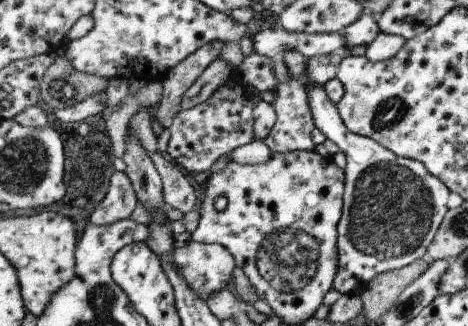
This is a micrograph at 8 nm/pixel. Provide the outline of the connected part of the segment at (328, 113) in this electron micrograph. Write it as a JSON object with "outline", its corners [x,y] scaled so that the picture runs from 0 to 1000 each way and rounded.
{"outline":[[[684,258],[662,264],[662,334],[671,350],[671,365],[675,368],[677,387],[707,426],[724,445],[729,463],[735,466],[744,500],[737,515],[739,521],[739,586],[735,589],[735,641],[731,644],[731,675],[724,684],[724,724],[722,724],[722,764],[724,764],[724,822],[722,840],[714,853],[714,887],[726,896],[731,905],[754,905],[771,908],[780,896],[788,868],[806,853],[814,837],[825,837],[831,831],[853,828],[861,819],[874,816],[880,804],[895,798],[908,785],[915,773],[921,748],[927,745],[929,721],[936,718],[938,702],[944,696],[947,678],[953,672],[955,653],[962,647],[959,632],[959,595],[964,595],[962,577],[938,546],[921,534],[919,518],[912,515],[910,503],[904,497],[872,488],[865,482],[855,482],[846,475],[835,457],[823,454],[816,442],[810,442],[803,429],[788,420],[778,420],[776,414],[759,411],[750,405],[741,383],[735,377],[731,356],[726,353],[726,337],[720,316],[714,316],[705,294],[699,288],[694,267]]]}

